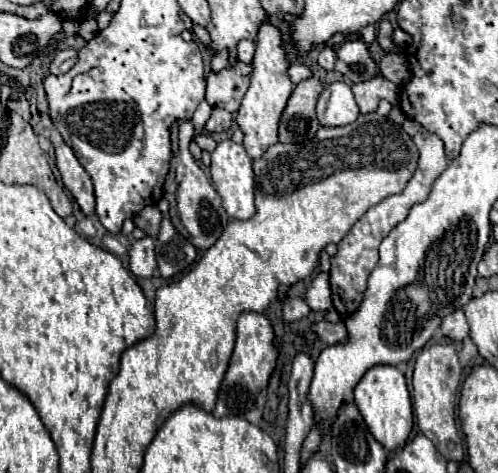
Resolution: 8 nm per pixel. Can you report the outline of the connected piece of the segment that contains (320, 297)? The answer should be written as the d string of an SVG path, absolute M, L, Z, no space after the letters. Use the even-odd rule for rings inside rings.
M320 271L316 279L312 281L310 289L306 291L306 301L312 311L328 311L332 309L332 297L330 297L330 285L328 285L328 275Z

